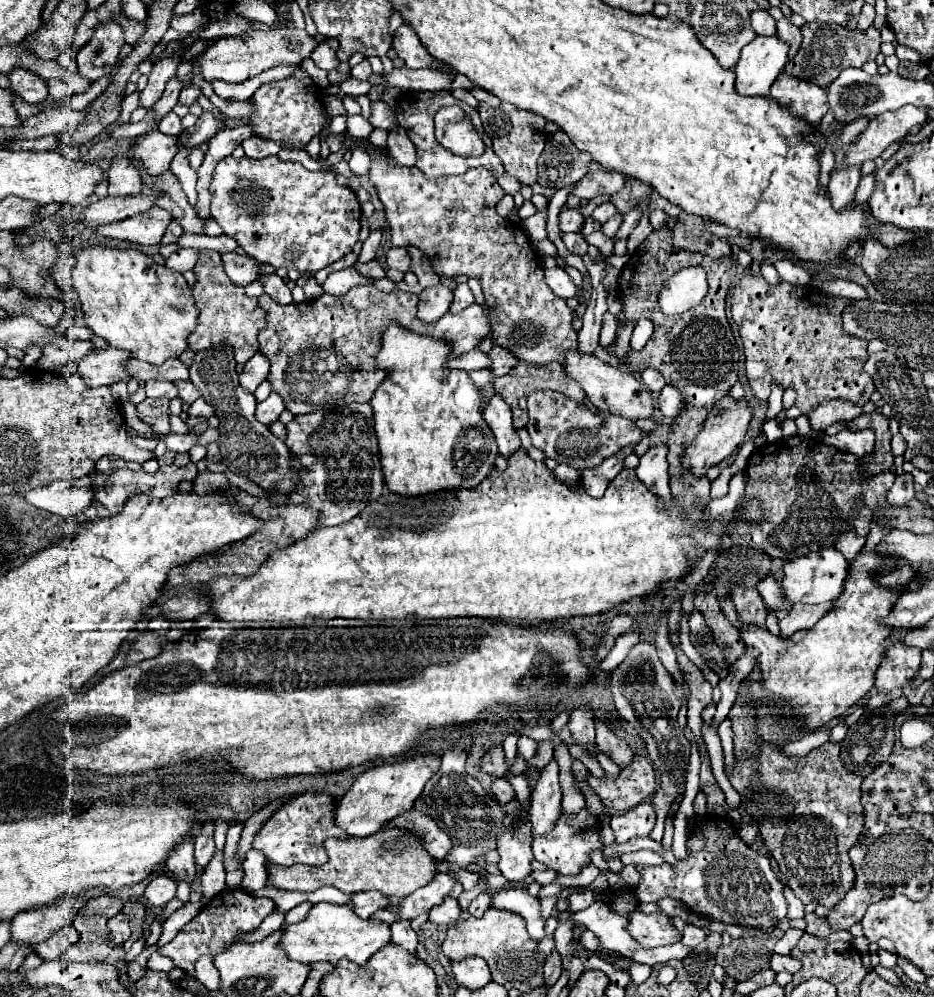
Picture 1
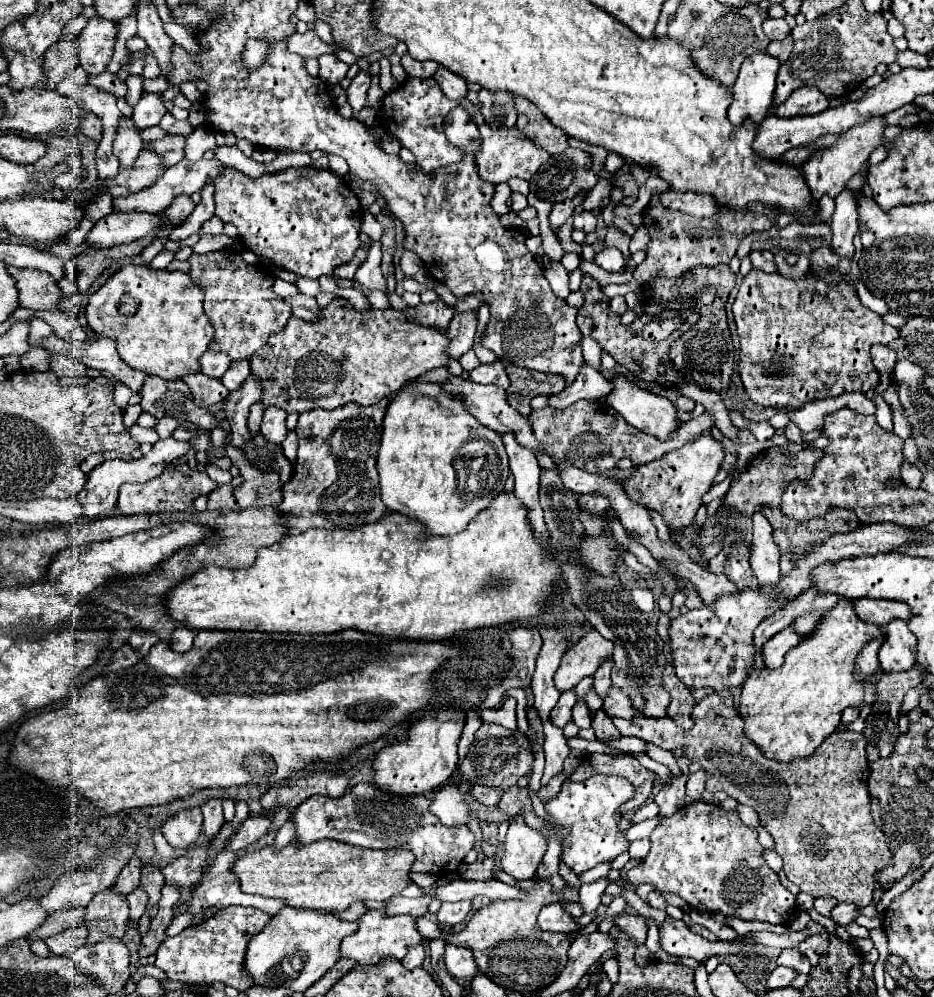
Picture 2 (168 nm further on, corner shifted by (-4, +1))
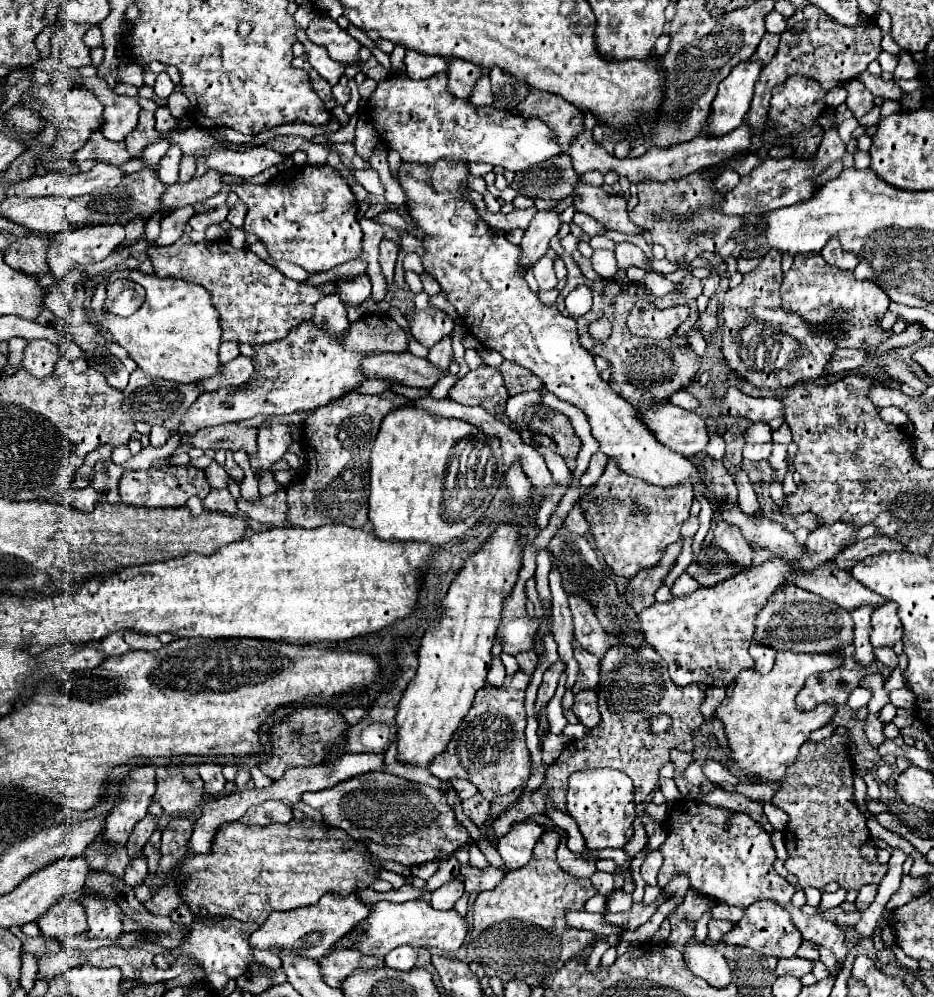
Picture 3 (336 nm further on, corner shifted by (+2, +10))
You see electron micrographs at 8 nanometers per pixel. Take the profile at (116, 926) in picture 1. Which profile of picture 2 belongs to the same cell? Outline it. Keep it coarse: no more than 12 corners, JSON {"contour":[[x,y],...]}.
{"contour":[[146,891],[130,893],[130,919],[138,921],[148,905]]}

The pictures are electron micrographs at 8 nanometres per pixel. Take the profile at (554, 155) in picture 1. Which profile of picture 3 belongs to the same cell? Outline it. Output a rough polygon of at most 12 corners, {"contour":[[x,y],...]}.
{"contour":[[570,156],[518,172],[510,184],[518,194],[562,200],[580,176]]}

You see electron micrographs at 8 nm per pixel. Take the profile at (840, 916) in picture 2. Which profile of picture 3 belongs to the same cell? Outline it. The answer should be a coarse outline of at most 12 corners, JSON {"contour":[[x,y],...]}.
{"contour":[[864,886],[856,896],[856,908],[866,910],[878,886]]}

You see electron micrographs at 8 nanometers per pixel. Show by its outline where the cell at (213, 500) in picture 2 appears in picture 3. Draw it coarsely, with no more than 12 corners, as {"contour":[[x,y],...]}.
{"contour":[[212,488],[204,508],[238,514],[228,488]]}

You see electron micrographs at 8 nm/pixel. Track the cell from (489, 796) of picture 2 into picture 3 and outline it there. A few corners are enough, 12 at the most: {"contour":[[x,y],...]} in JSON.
{"contour":[[452,780],[454,790],[462,800],[478,794],[472,782],[468,780]]}

